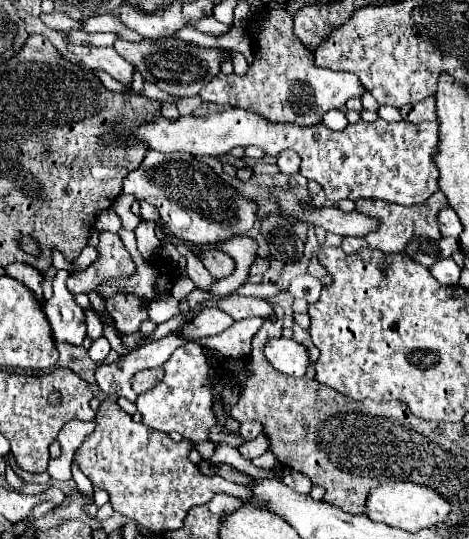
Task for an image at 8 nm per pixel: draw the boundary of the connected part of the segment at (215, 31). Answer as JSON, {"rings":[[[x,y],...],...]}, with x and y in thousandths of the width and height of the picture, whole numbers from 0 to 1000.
{"rings":[[[448,30],[448,33],[431,33],[431,41],[414,41],[414,52],[426,56],[426,59],[435,59],[435,63],[452,63],[452,67],[461,67],[461,71],[490,56],[486,48],[469,45],[456,30]]]}

